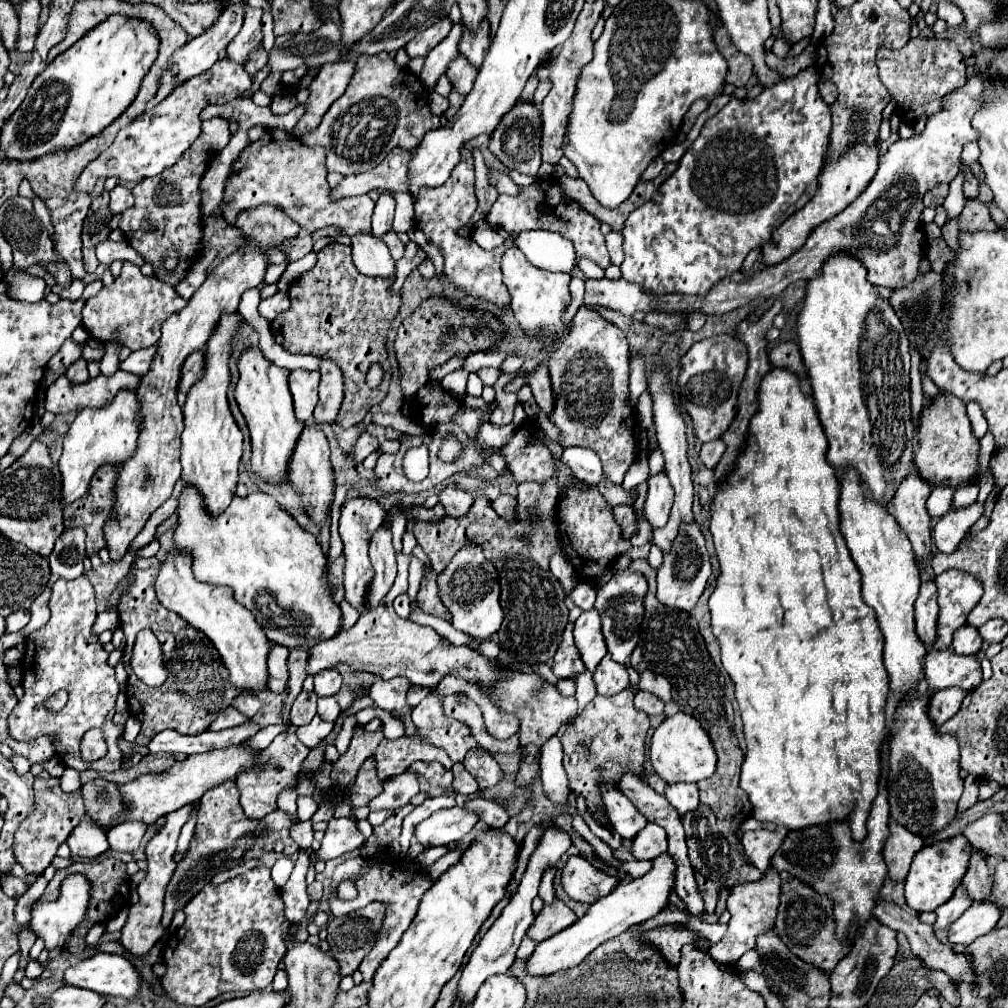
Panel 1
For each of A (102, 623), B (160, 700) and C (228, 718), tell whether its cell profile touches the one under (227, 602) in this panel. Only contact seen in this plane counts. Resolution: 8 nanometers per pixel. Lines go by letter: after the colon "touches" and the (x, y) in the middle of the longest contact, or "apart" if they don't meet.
A: apart
B: touches (195, 628)
C: apart

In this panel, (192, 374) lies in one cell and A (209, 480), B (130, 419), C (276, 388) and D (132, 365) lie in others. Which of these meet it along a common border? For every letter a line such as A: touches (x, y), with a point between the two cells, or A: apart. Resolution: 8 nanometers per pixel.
A: touches (203, 371)
B: apart
C: apart
D: apart

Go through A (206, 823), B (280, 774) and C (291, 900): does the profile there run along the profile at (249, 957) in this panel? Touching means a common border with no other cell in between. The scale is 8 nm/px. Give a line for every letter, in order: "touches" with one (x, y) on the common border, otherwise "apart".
A: touches (194, 895)
B: apart
C: touches (283, 906)

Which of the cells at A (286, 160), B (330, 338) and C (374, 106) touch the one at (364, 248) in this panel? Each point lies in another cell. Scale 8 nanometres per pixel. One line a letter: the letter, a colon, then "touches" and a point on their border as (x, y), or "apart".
A: touches (361, 232)
B: touches (362, 272)
C: apart

